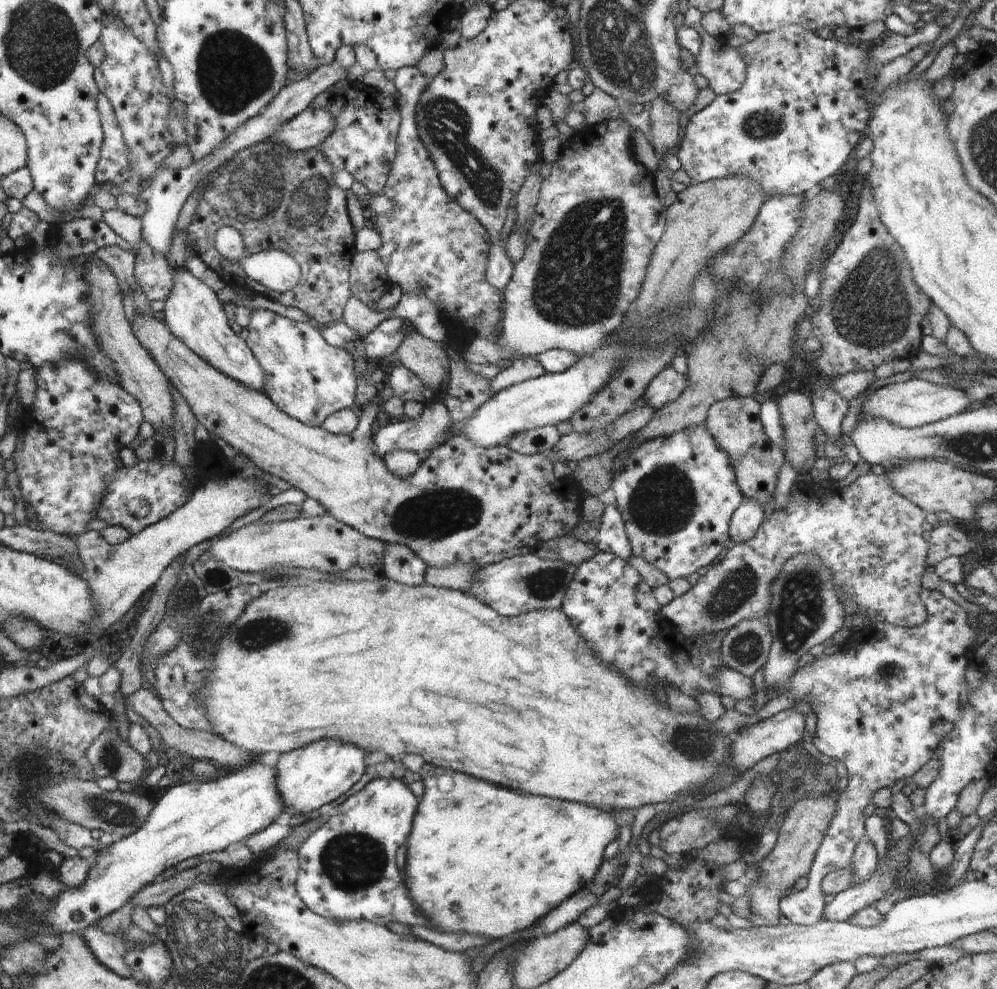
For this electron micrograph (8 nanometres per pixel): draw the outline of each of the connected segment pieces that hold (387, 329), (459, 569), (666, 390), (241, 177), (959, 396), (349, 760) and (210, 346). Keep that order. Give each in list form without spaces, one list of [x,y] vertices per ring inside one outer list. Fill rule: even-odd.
[[[400,317],[384,319],[378,324],[362,339],[368,359],[378,362],[396,351],[409,331],[409,324],[412,323]]]
[[[456,560],[454,564],[442,568],[427,566],[425,584],[457,591],[467,592],[471,588],[473,572],[480,567],[474,563],[463,563]]]
[[[668,365],[648,383],[640,403],[658,410],[666,403],[676,400],[686,387],[686,374],[679,374]]]
[[[270,140],[239,150],[228,164],[216,170],[217,175],[204,186],[205,190],[201,191],[203,198],[199,201],[195,217],[186,230],[188,241],[212,270],[227,281],[228,286],[246,288],[256,296],[268,297],[284,306],[294,306],[309,316],[312,322],[317,322],[320,327],[342,321],[342,312],[346,310],[346,300],[351,293],[348,292],[348,276],[351,276],[348,264],[357,250],[354,248],[352,222],[346,210],[346,192],[332,182],[332,167],[323,152],[316,147],[304,152],[294,152]],[[223,226],[235,228],[243,236],[245,249],[251,256],[264,250],[280,249],[295,258],[301,270],[298,284],[284,294],[274,292],[250,278],[240,263],[225,259],[216,250],[214,240],[216,232]],[[330,262],[344,268],[326,268],[326,264]]]
[[[914,378],[909,381],[882,386],[868,394],[862,401],[861,420],[884,419],[895,425],[913,429],[948,418],[971,407],[967,393],[962,389]]]
[[[324,737],[304,748],[282,753],[278,757],[275,771],[278,773],[278,790],[286,805],[284,811],[293,816],[318,810],[320,806],[346,794],[360,780],[366,767],[363,750],[335,738]]]
[[[174,269],[173,287],[169,297],[165,300],[164,316],[168,328],[188,348],[199,357],[203,357],[214,368],[243,385],[257,391],[265,392],[267,378],[262,366],[255,359],[248,344],[237,336],[226,318],[223,303],[218,299],[216,292],[203,280],[197,279],[187,269]]]

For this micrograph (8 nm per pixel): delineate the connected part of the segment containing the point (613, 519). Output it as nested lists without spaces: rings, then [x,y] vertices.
[[[605,506],[596,531],[591,534],[594,547],[604,552],[611,552],[622,560],[628,561],[633,555],[622,515],[616,506]]]

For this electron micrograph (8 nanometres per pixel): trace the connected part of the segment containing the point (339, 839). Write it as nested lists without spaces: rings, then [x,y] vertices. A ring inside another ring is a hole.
[[[389,778],[371,780],[363,789],[352,794],[349,798],[346,798],[341,805],[338,805],[336,809],[331,812],[330,818],[322,823],[320,828],[317,828],[310,834],[297,851],[299,855],[298,891],[299,895],[306,902],[307,907],[311,909],[312,912],[319,913],[320,916],[339,921],[367,920],[374,924],[388,924],[388,922],[394,920],[394,922],[406,925],[407,927],[411,927],[412,925],[432,927],[429,920],[424,918],[424,914],[418,912],[418,908],[416,908],[416,905],[413,903],[411,894],[405,886],[403,873],[400,872],[396,863],[396,850],[406,842],[407,835],[410,834],[418,805],[417,796],[410,791],[410,788],[404,781]]]

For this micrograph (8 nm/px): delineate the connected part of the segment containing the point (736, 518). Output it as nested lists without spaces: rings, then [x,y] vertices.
[[[742,499],[740,506],[733,512],[729,524],[729,538],[735,543],[750,540],[764,522],[764,505],[754,499]]]

